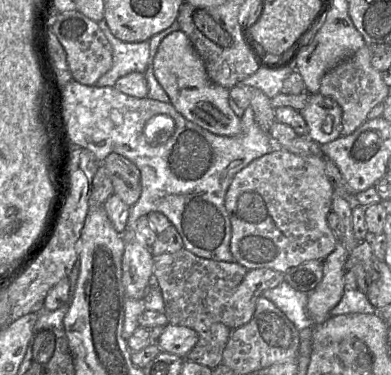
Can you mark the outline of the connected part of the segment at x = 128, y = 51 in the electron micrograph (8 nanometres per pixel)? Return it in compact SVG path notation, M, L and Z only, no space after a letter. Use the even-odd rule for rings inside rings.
M104 18L98 22L99 28L108 39L113 51L113 64L95 84L97 87L114 87L121 77L132 73L145 73L150 54L149 41L127 43L116 38Z

